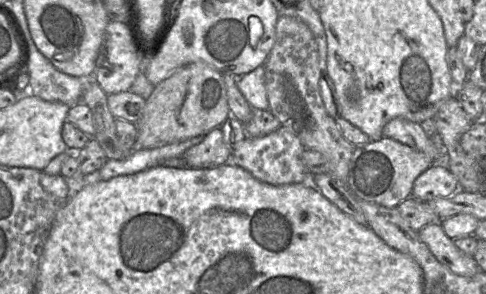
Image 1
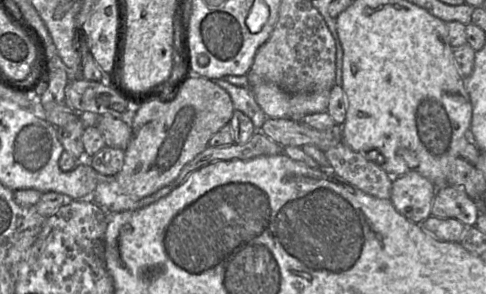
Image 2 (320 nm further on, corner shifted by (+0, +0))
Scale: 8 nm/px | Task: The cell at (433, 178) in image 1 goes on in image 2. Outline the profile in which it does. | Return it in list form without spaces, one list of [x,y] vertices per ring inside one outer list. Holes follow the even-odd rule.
[[[417,172],[393,177],[390,200],[398,213],[421,224],[431,215],[437,187]]]

